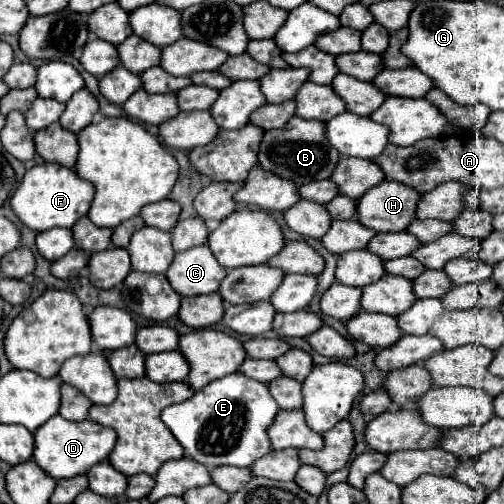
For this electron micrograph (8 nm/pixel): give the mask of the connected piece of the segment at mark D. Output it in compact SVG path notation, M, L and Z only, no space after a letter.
M60 415L50 417L34 431L34 461L56 481L84 475L92 465L104 461L116 445L116 431L94 421L66 421Z

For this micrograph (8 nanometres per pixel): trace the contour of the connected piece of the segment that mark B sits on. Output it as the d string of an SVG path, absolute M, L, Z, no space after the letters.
M292 117L284 129L266 131L262 143L258 147L258 165L282 179L294 181L298 187L310 181L328 179L340 159L340 153L332 149L324 135L322 121L306 121L300 117Z

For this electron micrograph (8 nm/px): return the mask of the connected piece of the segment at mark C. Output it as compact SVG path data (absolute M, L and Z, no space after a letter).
M206 245L176 253L170 269L166 271L166 279L172 289L182 297L214 293L226 269L214 259L212 251Z

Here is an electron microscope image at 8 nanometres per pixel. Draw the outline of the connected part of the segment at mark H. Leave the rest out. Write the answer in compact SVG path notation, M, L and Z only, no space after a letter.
M382 181L356 203L356 219L378 233L404 231L414 219L418 193L396 181Z

